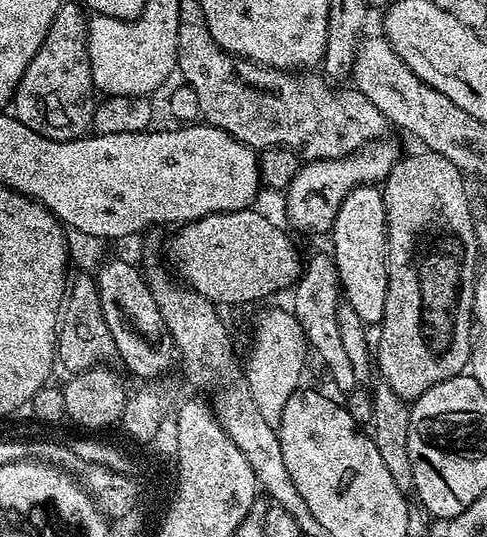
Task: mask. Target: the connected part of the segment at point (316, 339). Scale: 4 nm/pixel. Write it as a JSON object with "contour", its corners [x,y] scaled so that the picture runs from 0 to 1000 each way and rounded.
{"contour":[[[655,471],[628,488],[616,521],[604,533],[598,579],[626,620],[632,644],[655,661],[671,683],[690,721],[702,732],[715,732],[735,715],[733,700],[698,633],[694,572],[700,566],[698,523],[694,501],[678,473]]]}

